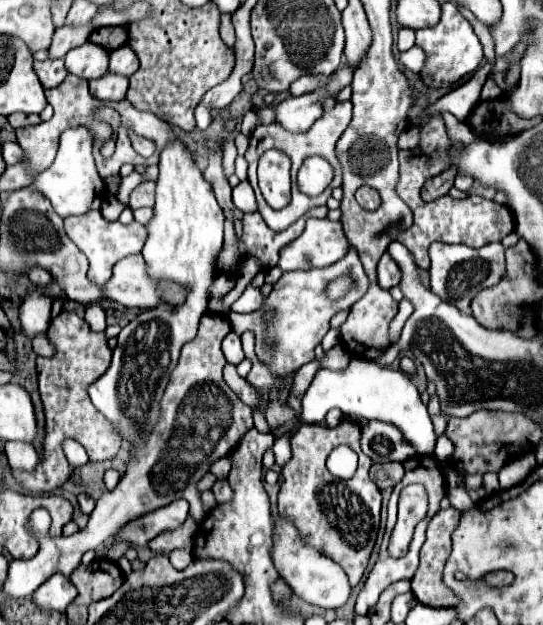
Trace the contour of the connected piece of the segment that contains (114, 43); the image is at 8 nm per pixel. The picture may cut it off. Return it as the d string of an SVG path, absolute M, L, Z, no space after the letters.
M101 27L91 33L89 41L95 45L101 45L107 51L113 51L127 43L127 29L125 27Z

